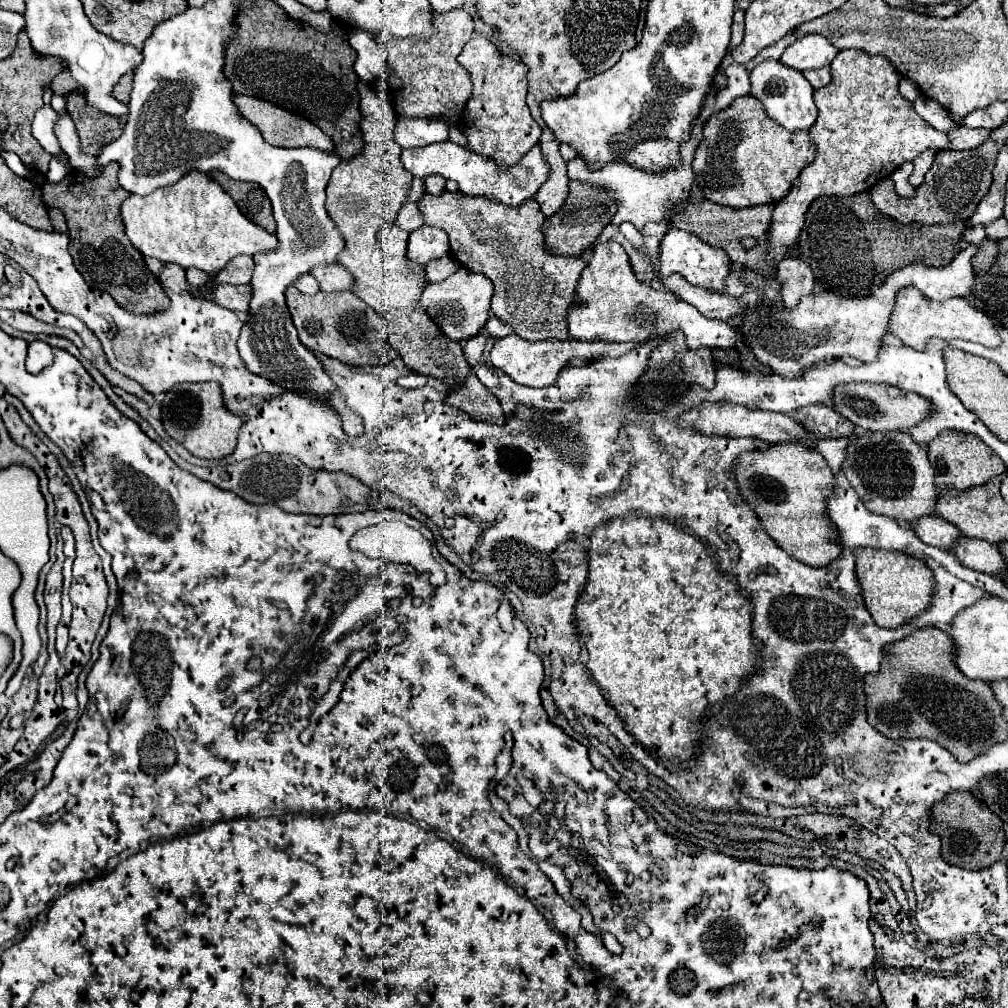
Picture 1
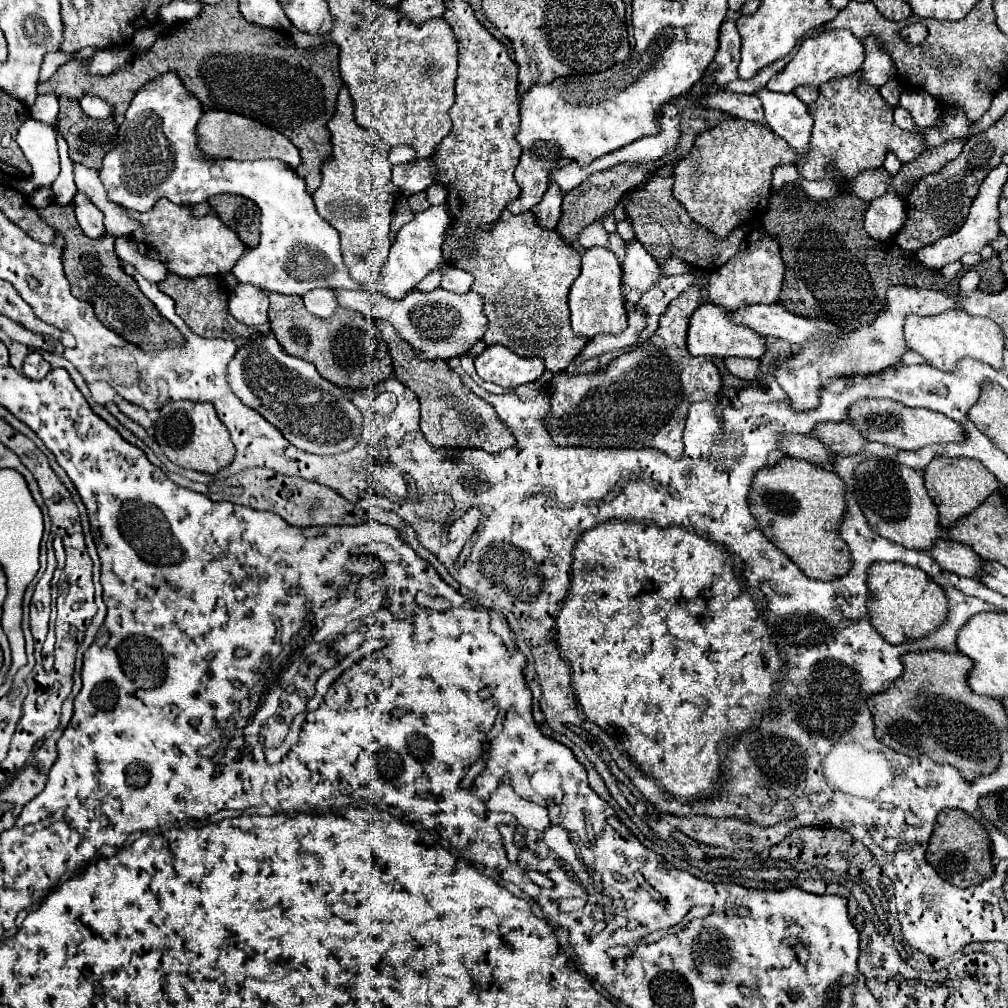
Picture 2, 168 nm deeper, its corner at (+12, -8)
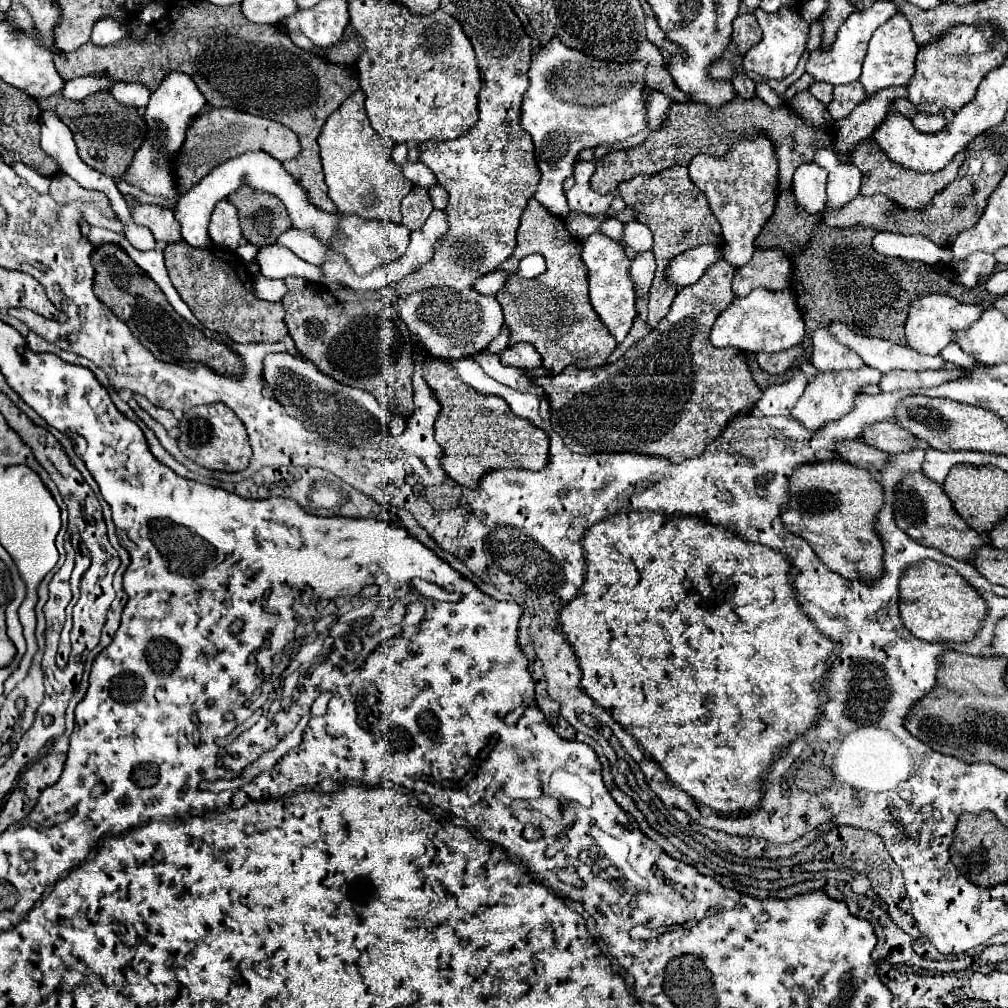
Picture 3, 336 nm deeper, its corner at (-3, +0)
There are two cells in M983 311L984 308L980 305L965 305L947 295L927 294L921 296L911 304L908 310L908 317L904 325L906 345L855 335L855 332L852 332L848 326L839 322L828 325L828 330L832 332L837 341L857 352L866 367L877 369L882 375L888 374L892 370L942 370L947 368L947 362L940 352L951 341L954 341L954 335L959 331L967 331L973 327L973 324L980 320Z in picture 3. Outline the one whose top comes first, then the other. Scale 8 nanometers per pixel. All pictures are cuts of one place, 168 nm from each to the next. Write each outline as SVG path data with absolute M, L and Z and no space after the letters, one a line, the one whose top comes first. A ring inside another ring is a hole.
M927 294L914 301L908 310L908 317L904 325L906 345L928 356L940 355L954 335L959 331L967 331L980 320L984 308L980 305L965 305L947 295Z
M839 322L828 325L828 330L837 341L857 352L866 367L877 369L882 375L892 370L923 371L947 368L947 362L941 355L928 356L927 353L915 351L909 345L855 335L848 326Z

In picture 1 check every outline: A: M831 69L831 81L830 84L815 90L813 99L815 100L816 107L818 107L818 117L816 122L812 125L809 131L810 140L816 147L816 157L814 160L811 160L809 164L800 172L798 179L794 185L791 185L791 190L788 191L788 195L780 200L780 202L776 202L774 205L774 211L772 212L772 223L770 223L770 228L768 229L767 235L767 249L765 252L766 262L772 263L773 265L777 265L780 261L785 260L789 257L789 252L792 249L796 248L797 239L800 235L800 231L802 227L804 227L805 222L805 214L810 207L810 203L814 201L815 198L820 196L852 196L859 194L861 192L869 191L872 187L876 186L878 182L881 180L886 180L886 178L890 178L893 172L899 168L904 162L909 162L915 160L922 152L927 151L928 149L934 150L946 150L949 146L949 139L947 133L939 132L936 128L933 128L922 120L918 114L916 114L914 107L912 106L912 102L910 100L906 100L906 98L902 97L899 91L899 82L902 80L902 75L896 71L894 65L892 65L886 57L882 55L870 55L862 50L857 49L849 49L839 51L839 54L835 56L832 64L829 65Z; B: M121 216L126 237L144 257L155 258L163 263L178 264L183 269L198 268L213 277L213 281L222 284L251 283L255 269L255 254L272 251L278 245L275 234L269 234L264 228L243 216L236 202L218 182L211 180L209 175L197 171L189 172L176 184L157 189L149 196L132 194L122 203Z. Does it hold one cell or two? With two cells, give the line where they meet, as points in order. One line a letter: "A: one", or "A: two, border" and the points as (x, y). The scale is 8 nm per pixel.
A: one
B: two, border (252, 257), (247, 254), (235, 255), (212, 276)

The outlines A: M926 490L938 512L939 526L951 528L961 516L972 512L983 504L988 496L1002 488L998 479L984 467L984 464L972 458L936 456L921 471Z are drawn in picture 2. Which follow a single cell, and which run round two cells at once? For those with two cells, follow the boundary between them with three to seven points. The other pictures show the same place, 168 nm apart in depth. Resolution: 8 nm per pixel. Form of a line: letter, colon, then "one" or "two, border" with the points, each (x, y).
A: one

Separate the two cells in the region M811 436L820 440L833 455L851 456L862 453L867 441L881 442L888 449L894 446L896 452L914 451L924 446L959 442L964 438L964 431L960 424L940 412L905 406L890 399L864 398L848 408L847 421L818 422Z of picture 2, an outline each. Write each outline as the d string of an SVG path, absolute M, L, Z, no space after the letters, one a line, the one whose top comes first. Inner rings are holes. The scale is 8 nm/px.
M864 398L856 401L848 408L847 422L851 426L855 426L866 441L881 442L881 444L887 445L888 449L894 446L896 452L919 450L924 446L935 444L956 443L964 438L963 428L948 416L940 412L927 410L927 408L905 406L901 402L884 398Z
M847 421L818 422L811 436L820 440L833 455L851 456L863 452L867 444L860 431Z

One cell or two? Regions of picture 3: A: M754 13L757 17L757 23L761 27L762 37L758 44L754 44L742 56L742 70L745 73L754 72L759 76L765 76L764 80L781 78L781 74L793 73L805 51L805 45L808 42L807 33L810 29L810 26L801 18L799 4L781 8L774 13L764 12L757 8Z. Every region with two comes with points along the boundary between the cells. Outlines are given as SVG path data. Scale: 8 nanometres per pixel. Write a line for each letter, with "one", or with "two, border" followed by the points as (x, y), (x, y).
A: one

